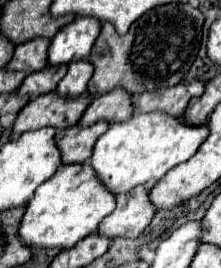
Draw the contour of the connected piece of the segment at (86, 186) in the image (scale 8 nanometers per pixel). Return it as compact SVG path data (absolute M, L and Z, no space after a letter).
M90 163L60 165L54 177L42 183L26 205L18 239L30 249L72 249L80 239L94 233L100 221L114 211L114 195L110 195L98 181Z

